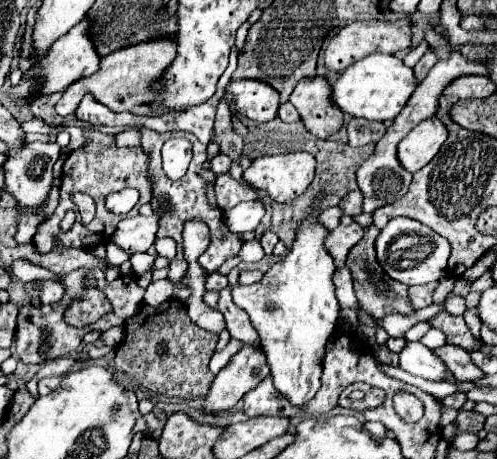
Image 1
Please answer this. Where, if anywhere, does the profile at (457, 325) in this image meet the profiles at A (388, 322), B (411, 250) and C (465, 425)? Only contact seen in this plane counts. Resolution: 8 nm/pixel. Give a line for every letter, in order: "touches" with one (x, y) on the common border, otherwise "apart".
A: touches (435, 313)
B: apart
C: apart

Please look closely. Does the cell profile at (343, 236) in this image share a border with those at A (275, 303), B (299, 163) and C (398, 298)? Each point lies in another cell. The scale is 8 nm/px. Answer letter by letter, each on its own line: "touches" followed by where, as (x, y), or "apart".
A: touches (328, 251)
B: apart
C: touches (354, 245)

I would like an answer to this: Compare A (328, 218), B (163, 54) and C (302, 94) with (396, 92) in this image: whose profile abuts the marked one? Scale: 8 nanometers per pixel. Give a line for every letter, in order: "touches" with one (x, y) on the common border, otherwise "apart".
A: apart
B: apart
C: touches (334, 103)

